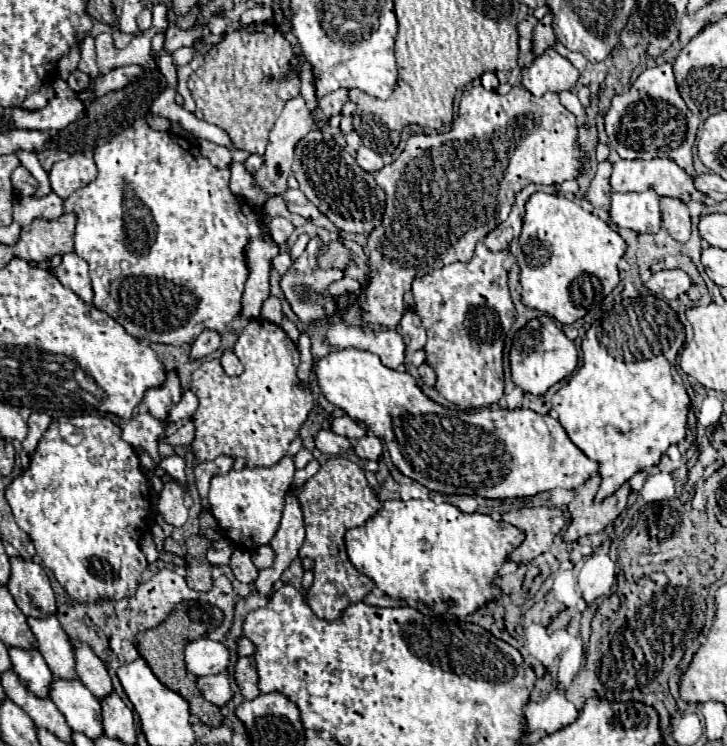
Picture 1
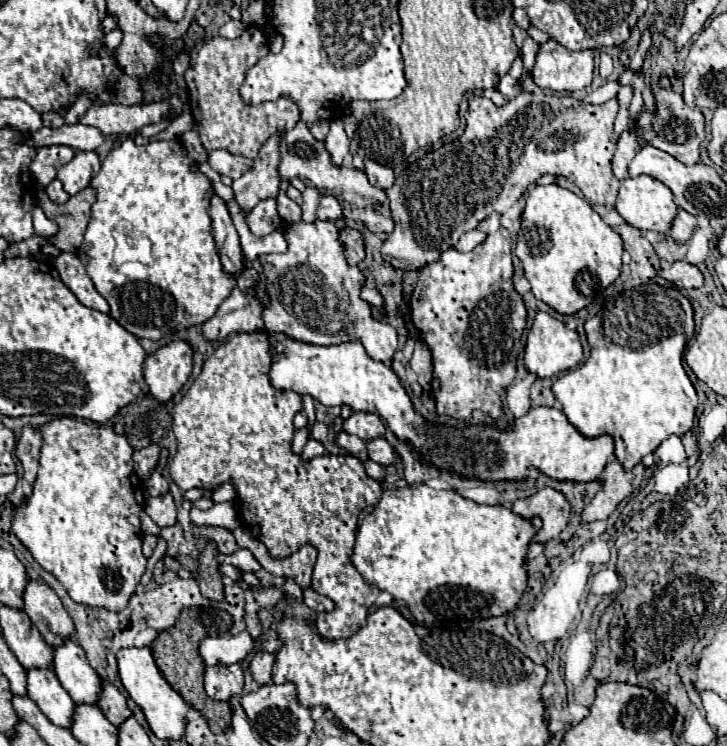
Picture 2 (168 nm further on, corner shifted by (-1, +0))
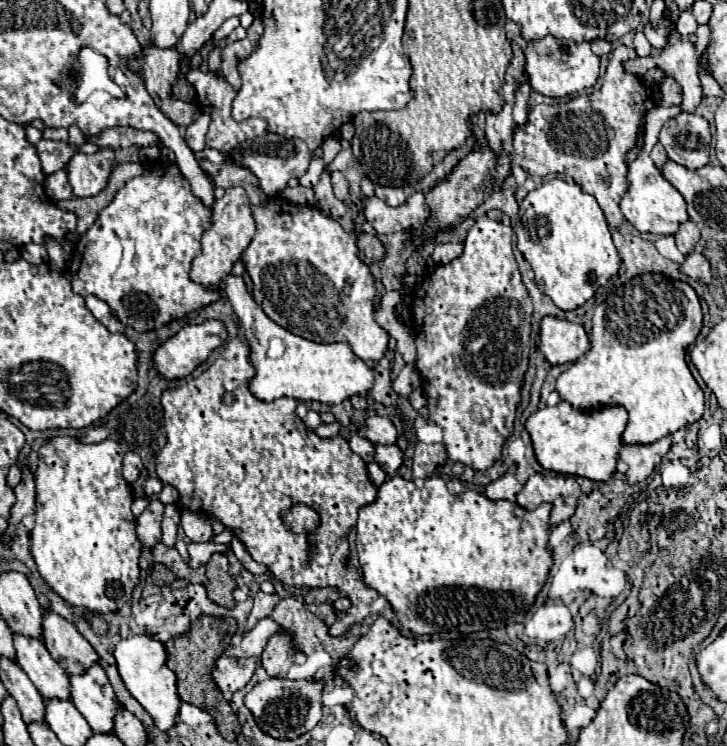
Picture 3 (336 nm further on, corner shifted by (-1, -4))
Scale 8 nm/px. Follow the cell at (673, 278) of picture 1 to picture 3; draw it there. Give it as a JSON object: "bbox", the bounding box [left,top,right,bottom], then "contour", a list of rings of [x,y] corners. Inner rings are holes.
{"bbox":[681,253,711,285],"contour":[[[689,253],[685,263],[681,265],[681,271],[703,285],[711,283],[711,265],[703,253]]]}

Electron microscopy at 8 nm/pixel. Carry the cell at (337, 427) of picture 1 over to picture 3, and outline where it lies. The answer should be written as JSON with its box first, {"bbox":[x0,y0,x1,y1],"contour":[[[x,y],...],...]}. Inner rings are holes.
{"bbox":[359,415,399,445],"contour":[[[373,415],[365,421],[365,425],[359,429],[359,435],[361,437],[367,437],[371,443],[375,445],[389,445],[389,443],[395,443],[397,437],[399,437],[399,431],[397,427],[393,425],[391,419],[387,417],[379,417],[379,415]]]}

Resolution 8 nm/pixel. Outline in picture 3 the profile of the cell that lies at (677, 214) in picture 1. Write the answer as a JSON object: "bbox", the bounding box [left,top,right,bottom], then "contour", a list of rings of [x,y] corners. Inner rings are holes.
{"bbox":[675,221,701,255],"contour":[[[685,221],[681,225],[681,229],[675,233],[675,239],[677,239],[677,247],[683,255],[689,255],[693,251],[693,247],[697,245],[697,241],[701,239],[701,233],[699,233],[699,227],[697,223],[693,221]]]}

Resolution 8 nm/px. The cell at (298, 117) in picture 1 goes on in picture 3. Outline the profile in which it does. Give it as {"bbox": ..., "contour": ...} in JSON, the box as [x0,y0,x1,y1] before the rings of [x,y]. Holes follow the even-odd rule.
{"bbox":[189,187,255,289],"contour":[[[231,187],[225,191],[225,195],[215,201],[211,225],[201,237],[201,253],[193,259],[189,277],[199,283],[205,289],[219,289],[225,281],[225,277],[231,273],[233,263],[241,257],[241,253],[247,249],[251,237],[255,233],[255,221],[251,215],[251,201],[243,187]]]}

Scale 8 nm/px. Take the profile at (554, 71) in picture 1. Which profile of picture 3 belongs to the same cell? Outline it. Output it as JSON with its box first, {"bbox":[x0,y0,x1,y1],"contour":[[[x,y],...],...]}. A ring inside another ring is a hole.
{"bbox":[525,35,599,97],"contour":[[[547,35],[537,41],[529,41],[525,47],[525,73],[529,79],[529,85],[533,91],[545,95],[545,97],[565,97],[571,93],[579,93],[587,87],[593,87],[599,75],[599,57],[591,51],[589,43],[575,43],[557,39],[553,35]]]}

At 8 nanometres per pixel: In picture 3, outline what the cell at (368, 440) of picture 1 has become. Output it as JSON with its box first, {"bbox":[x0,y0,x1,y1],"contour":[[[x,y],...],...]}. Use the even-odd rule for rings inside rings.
{"bbox":[375,445,403,475],"contour":[[[377,445],[375,451],[375,463],[387,473],[387,475],[395,475],[395,471],[401,467],[403,463],[403,451],[397,445]]]}

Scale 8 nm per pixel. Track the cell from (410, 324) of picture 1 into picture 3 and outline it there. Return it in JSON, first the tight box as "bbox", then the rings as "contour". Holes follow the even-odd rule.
{"bbox":[393,365,421,397],"contour":[[[407,365],[399,375],[397,379],[393,381],[393,391],[401,397],[409,397],[409,393],[413,389],[421,387],[421,377],[419,377],[419,371],[415,365]]]}

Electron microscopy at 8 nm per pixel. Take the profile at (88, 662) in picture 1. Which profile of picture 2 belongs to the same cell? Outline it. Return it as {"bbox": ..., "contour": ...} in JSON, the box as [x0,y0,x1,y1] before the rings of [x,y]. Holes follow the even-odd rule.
{"bbox":[97,681,131,725],"contour":[[[103,681],[101,683],[101,695],[99,695],[99,701],[97,701],[99,709],[105,713],[105,717],[113,723],[113,725],[119,725],[123,723],[131,711],[127,709],[127,701],[125,697],[119,693],[117,687],[113,687],[109,681]]]}

